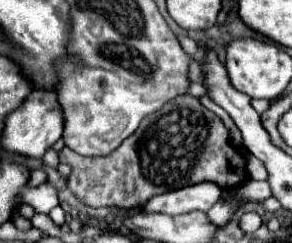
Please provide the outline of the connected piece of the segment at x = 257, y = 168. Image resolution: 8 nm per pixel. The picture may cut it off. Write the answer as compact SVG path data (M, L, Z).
M249 155L249 159L247 159L247 169L249 169L249 177L251 177L251 179L257 179L257 181L267 179L267 169L265 169L265 165L263 165L257 157L253 157L253 155Z

